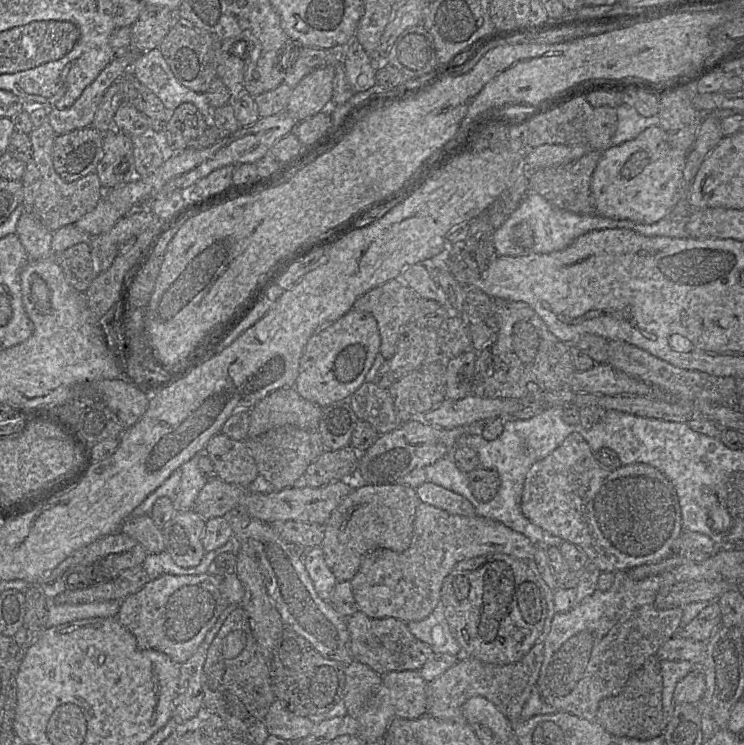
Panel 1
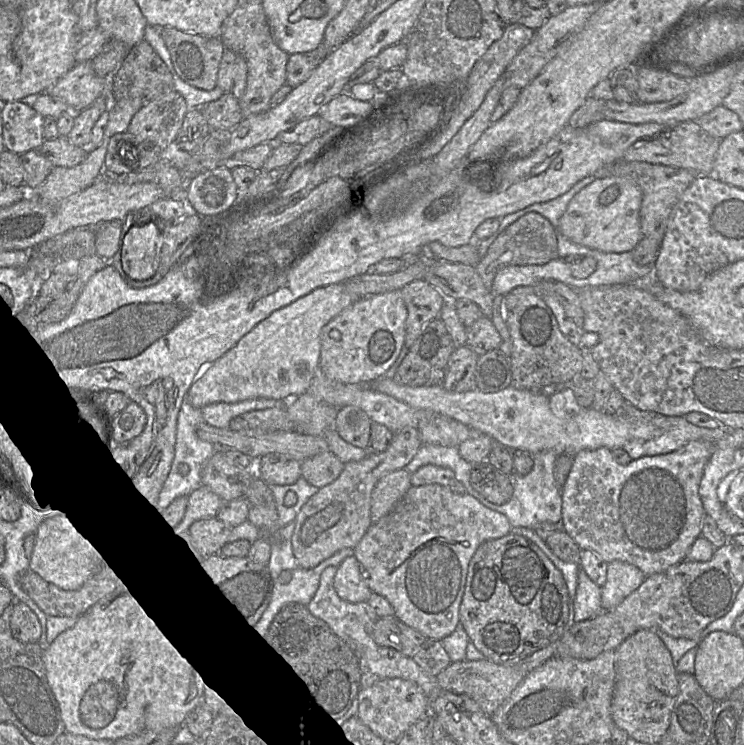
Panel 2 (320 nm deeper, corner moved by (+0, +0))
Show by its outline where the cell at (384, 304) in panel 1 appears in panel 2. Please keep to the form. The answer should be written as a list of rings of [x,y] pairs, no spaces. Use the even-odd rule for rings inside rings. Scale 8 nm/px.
[[[426,280],[412,281],[400,292],[407,308],[404,346],[410,348],[425,325],[439,318],[444,299]]]

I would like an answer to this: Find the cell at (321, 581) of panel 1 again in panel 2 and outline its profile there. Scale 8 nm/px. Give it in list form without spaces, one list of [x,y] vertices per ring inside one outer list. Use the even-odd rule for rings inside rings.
[[[354,556],[345,558],[337,567],[334,588],[341,599],[351,603],[367,602],[372,593],[362,579],[359,563]]]

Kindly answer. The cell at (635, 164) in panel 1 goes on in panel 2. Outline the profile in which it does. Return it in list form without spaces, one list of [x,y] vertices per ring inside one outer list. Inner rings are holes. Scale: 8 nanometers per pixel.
[[[607,175],[595,179],[569,202],[559,219],[558,232],[572,242],[607,253],[632,251],[642,239],[642,192],[631,179]]]

